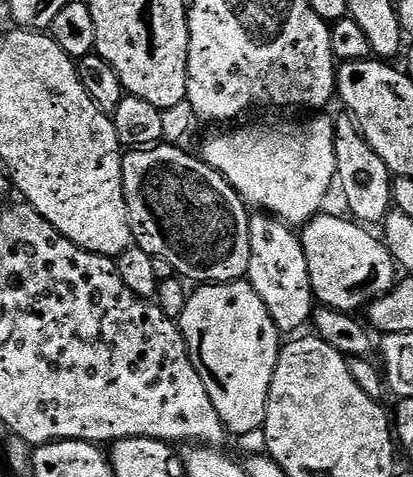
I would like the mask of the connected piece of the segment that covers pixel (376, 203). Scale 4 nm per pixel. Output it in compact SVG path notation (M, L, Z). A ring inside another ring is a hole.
M347 113L335 116L336 132L334 133L334 153L336 154L336 177L338 180L338 191L344 194L348 202L351 218L364 225L383 224L384 218L388 216L392 202L393 174L389 171L386 161L370 149L366 137L360 131L356 120Z

